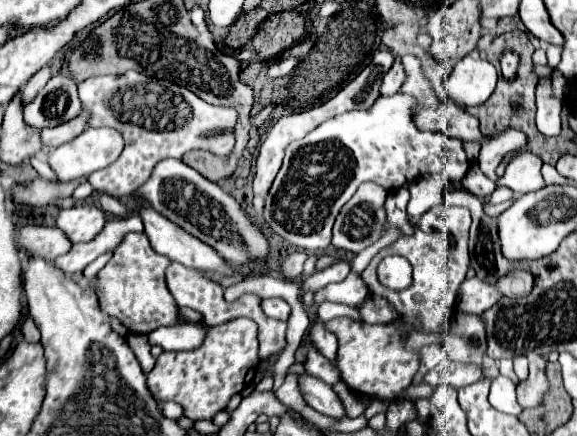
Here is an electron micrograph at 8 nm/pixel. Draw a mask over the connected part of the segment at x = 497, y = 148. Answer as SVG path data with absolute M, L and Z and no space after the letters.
M508 127L504 131L500 131L498 135L488 137L488 143L482 143L478 165L486 173L486 177L496 181L496 167L504 159L504 155L518 153L518 151L526 149L526 145L528 145L526 133L522 133L514 127Z

